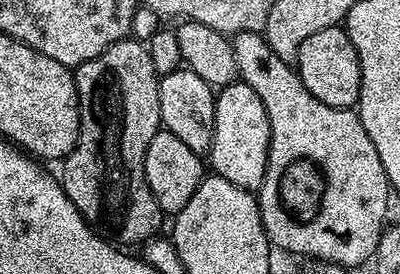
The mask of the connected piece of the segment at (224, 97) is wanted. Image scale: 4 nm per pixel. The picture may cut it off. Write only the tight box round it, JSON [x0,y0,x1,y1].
[209,80,269,191]

